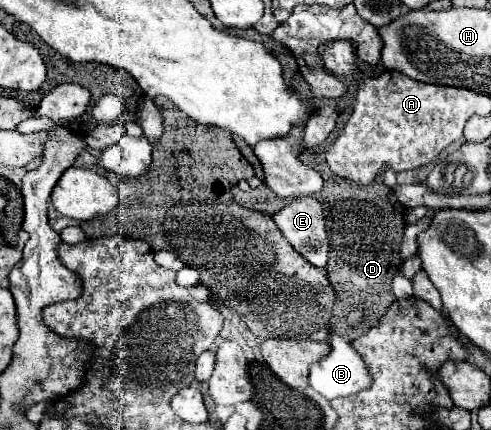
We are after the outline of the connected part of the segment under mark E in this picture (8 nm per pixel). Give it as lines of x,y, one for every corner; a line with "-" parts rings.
313,197
293,199
273,215
285,239
313,267
325,267
329,261
329,241
323,219
323,205

